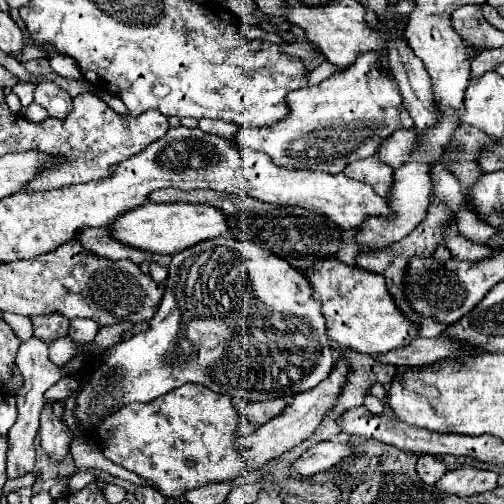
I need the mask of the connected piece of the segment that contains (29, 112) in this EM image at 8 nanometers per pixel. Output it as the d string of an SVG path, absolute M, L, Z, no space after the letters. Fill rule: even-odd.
M30 103L30 105L24 107L20 113L22 113L24 117L28 117L30 121L44 121L44 119L48 117L48 113L44 111L44 107L38 105L38 103Z

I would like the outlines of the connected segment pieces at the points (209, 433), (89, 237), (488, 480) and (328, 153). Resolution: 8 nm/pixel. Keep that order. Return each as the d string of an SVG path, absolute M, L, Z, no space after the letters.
M188 383L152 403L132 403L114 411L92 437L106 443L102 451L112 463L152 481L162 495L180 499L190 489L236 479L244 473L244 459L234 447L238 421L240 415L228 395Z
M88 227L88 229L82 229L80 235L76 237L82 247L86 251L92 251L100 257L108 257L108 259L132 259L134 263L142 263L142 261L154 261L154 259L160 259L152 253L144 253L140 249L132 249L132 247L126 247L122 243L118 243L116 239L110 237L108 229L106 227Z
M460 467L454 471L448 471L442 479L436 481L436 489L442 493L458 495L458 497L470 497L478 493L486 493L498 487L496 483L498 475L492 471L482 471L476 467Z
M360 55L348 71L338 71L332 77L324 79L320 85L296 89L288 93L288 109L290 115L270 127L248 127L238 129L238 145L262 151L272 157L274 163L280 163L288 169L320 169L326 173L342 173L342 169L358 159L376 155L380 141L388 139L392 131L412 129L412 117L404 107L404 99L396 87L392 75L380 75L380 67L376 67L376 55Z

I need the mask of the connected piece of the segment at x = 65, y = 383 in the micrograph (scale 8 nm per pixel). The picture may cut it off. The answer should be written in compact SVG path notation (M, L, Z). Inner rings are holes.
M70 375L70 377L60 379L56 385L52 385L52 387L44 393L44 397L46 397L46 399L52 399L52 401L64 401L64 399L70 397L72 391L76 391L78 387L80 387L78 377Z

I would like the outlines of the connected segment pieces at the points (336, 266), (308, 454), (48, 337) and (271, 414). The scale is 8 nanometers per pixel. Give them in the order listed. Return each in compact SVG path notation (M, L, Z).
M336 259L316 261L304 271L304 275L312 287L312 297L320 301L320 311L326 319L326 333L340 347L366 355L378 355L406 347L418 335L418 327L414 327L396 309L384 285L384 277L358 267L348 267Z
M316 443L308 451L304 451L294 463L294 473L300 477L310 477L322 471L328 471L332 465L336 465L340 459L348 455L348 445L344 443Z
M46 315L46 317L32 317L32 325L34 325L34 337L44 341L44 343L52 343L64 335L68 335L68 327L70 321L64 315Z
M274 399L274 401L262 401L262 403L246 403L242 409L242 415L248 423L254 425L264 425L268 419L274 419L280 411L284 411L288 403L284 399Z

